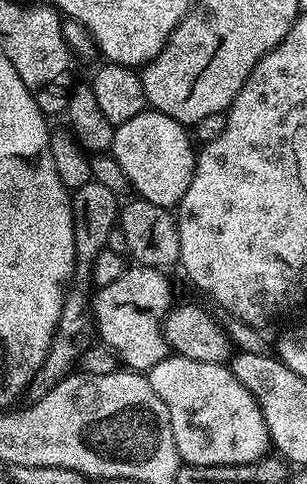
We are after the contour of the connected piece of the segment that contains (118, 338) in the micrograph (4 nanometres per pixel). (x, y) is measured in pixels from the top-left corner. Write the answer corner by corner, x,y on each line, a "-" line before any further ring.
129,266
110,285
94,295
94,314
99,342
116,352
125,368
141,373
152,370
158,361
167,359
170,348
164,336
164,319
173,310
172,283
158,267

